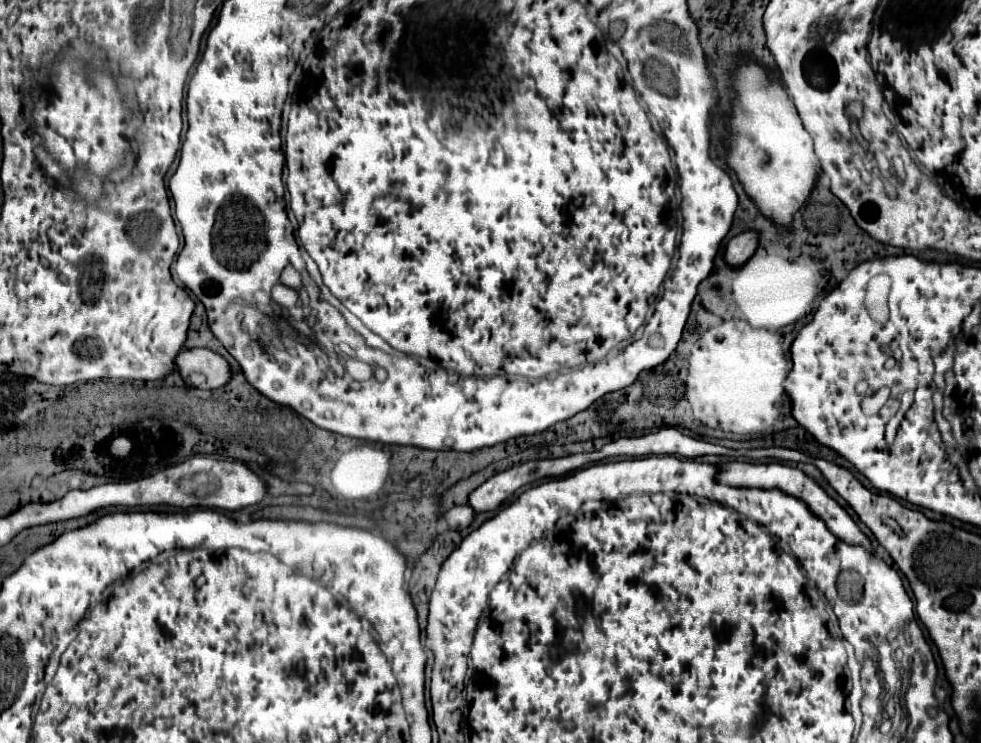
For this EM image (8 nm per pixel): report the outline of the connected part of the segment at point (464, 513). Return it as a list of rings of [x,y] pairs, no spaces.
[[[460,505],[460,507],[452,507],[450,511],[446,511],[446,523],[450,529],[454,531],[462,531],[466,529],[474,519],[474,511],[468,505]]]

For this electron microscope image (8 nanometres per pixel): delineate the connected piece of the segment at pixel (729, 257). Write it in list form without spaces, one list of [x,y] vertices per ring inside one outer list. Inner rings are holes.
[[[746,231],[746,233],[732,237],[730,243],[726,245],[726,251],[724,251],[726,265],[730,265],[734,269],[742,267],[742,263],[746,263],[750,259],[750,255],[754,253],[756,245],[758,245],[758,235],[752,231]]]

